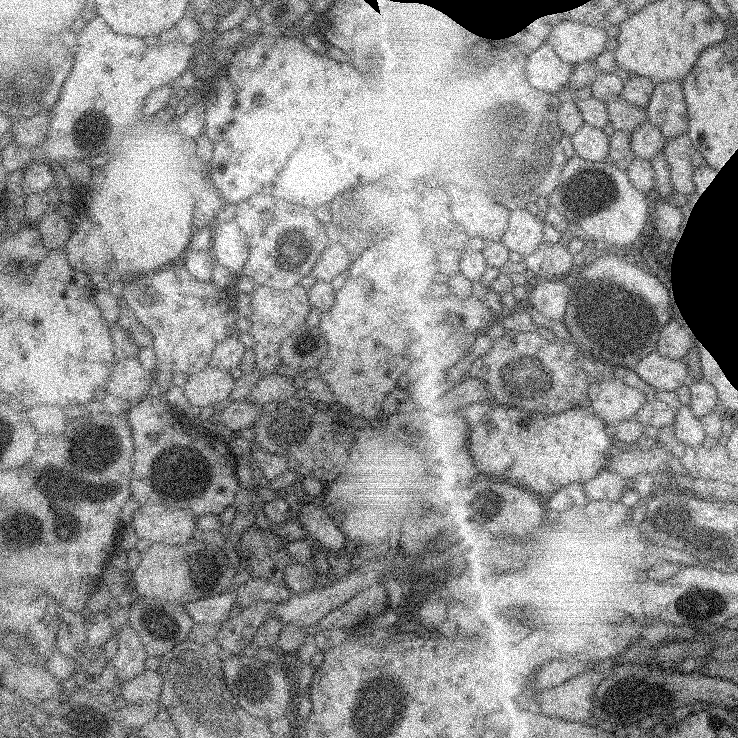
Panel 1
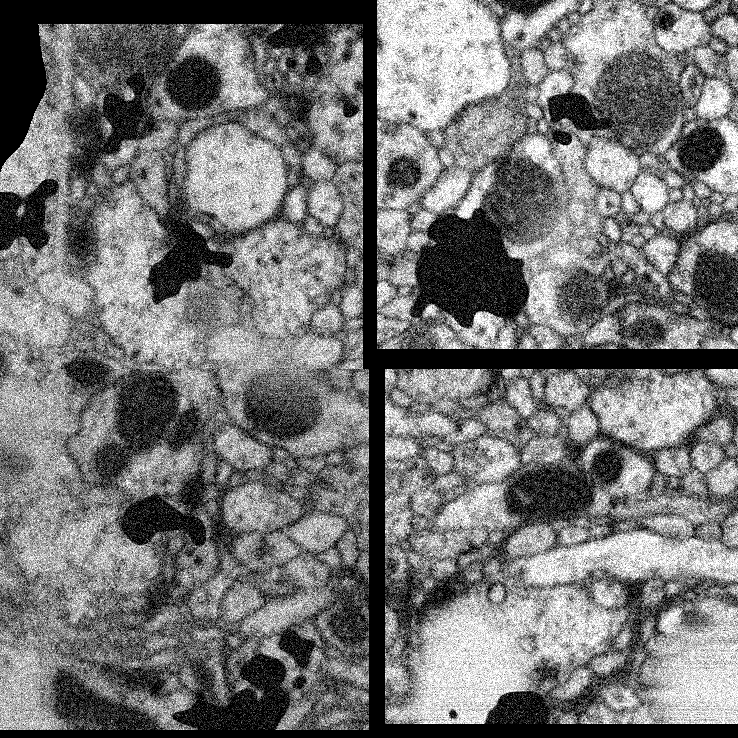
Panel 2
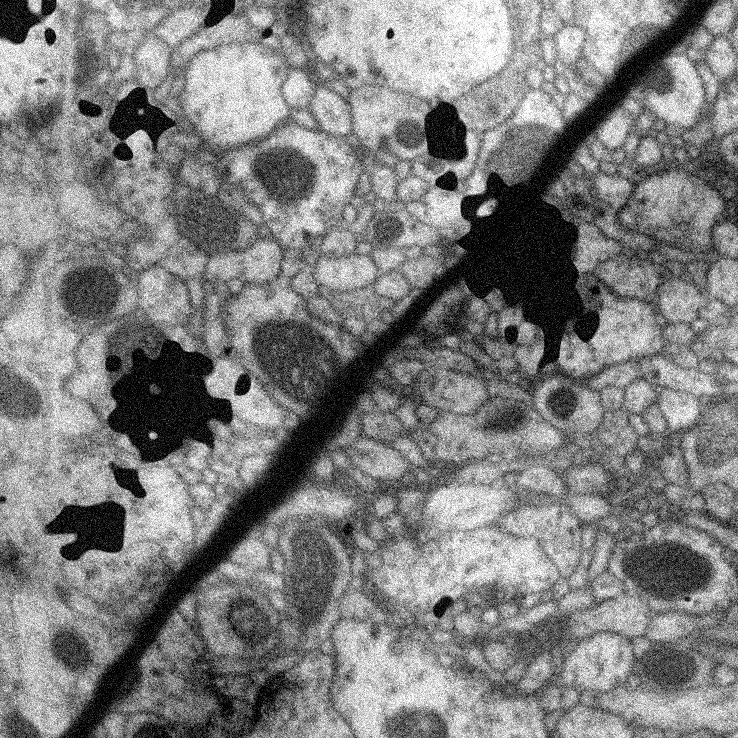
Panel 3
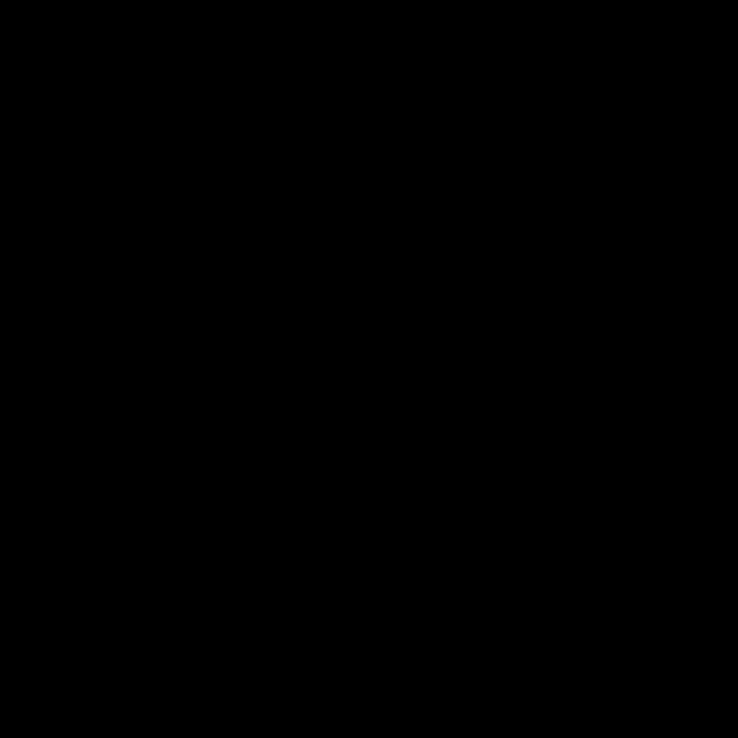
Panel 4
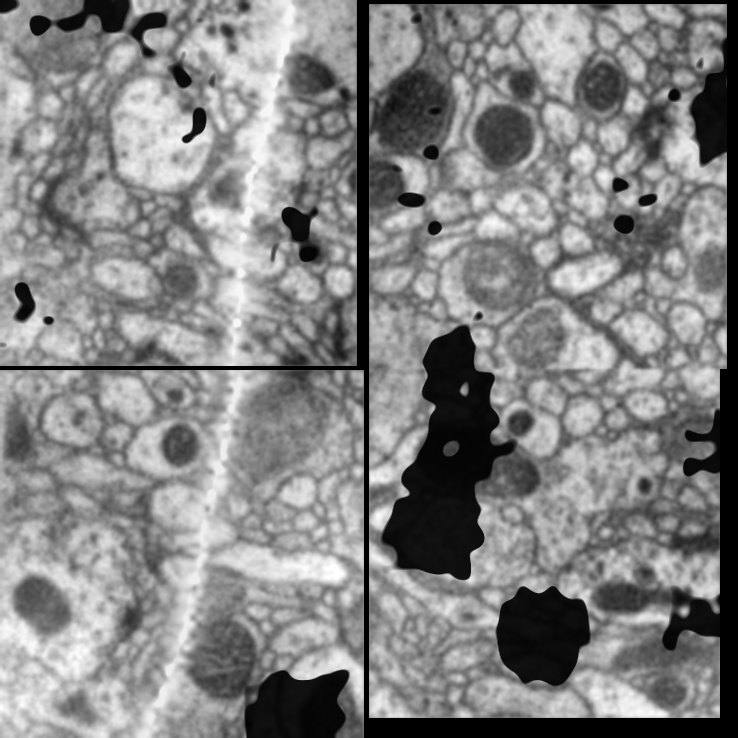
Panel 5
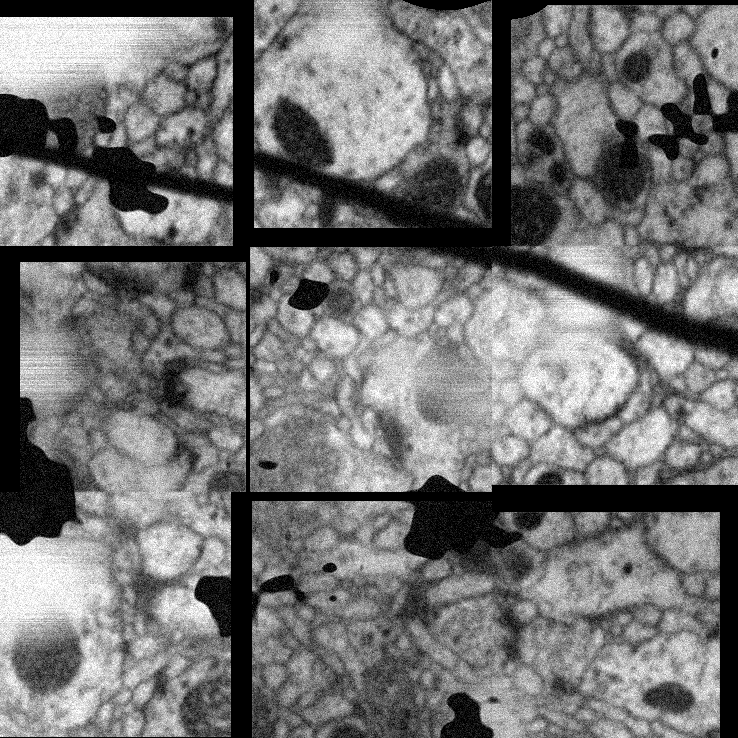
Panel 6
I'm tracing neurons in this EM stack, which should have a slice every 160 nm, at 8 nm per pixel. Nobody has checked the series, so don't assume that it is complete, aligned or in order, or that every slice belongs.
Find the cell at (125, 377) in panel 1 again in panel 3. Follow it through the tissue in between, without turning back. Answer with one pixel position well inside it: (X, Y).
(257, 265)

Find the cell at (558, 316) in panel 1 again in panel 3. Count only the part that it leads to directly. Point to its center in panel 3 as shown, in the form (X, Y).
(617, 192)

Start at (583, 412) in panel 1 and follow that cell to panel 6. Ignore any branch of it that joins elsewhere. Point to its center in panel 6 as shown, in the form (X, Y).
(581, 378)

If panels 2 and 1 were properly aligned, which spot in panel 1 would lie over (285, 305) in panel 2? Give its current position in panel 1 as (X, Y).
(187, 345)

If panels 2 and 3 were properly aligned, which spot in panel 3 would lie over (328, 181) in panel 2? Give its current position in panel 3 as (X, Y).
(341, 94)

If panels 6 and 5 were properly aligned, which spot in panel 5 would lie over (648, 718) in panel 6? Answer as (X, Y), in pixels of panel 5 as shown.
(639, 619)

